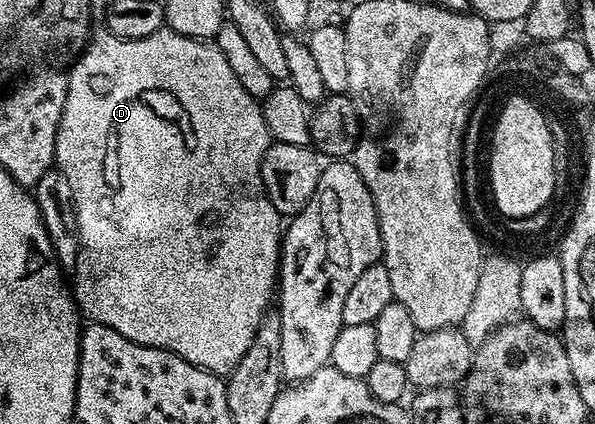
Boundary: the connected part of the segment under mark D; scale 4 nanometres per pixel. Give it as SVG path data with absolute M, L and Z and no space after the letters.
M100 29L100 31L93 30L87 47L81 51L68 72L66 105L62 109L62 121L58 121L58 133L56 134L55 166L66 177L66 181L70 183L70 193L74 201L74 213L78 221L80 252L78 253L78 261L74 268L74 274L76 274L76 291L74 287L74 298L81 316L83 316L85 320L93 323L110 325L110 329L114 333L122 333L122 337L126 337L138 345L173 351L178 357L190 361L190 365L201 367L207 371L213 371L214 374L221 377L231 375L232 371L238 365L238 361L242 361L242 356L246 353L246 349L250 349L250 341L254 341L254 337L258 333L258 325L264 320L264 316L269 314L270 307L268 307L268 302L270 302L271 299L273 302L274 288L278 283L280 245L282 242L282 217L274 209L274 205L262 185L262 157L266 153L266 149L269 145L270 136L266 129L263 106L261 106L257 99L250 97L246 93L246 89L242 89L241 83L238 82L238 77L234 77L234 69L230 69L226 57L222 57L222 53L217 49L215 42L186 37L182 33L167 29L155 31L154 33L150 33L150 37L142 37L141 39L119 39L118 36L114 33L110 33L107 29Z

